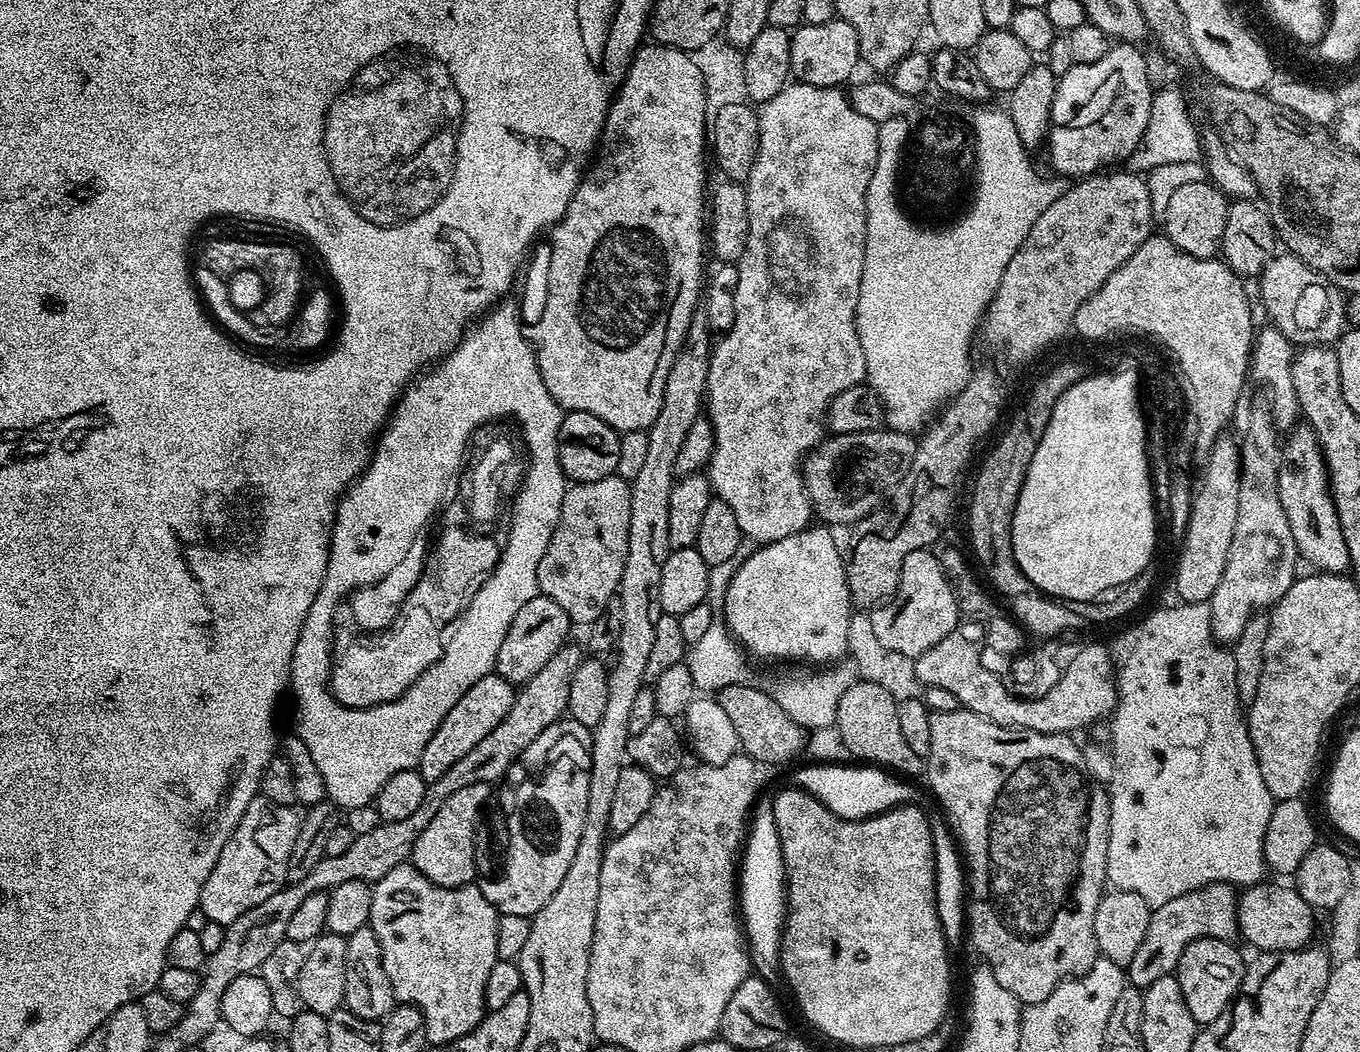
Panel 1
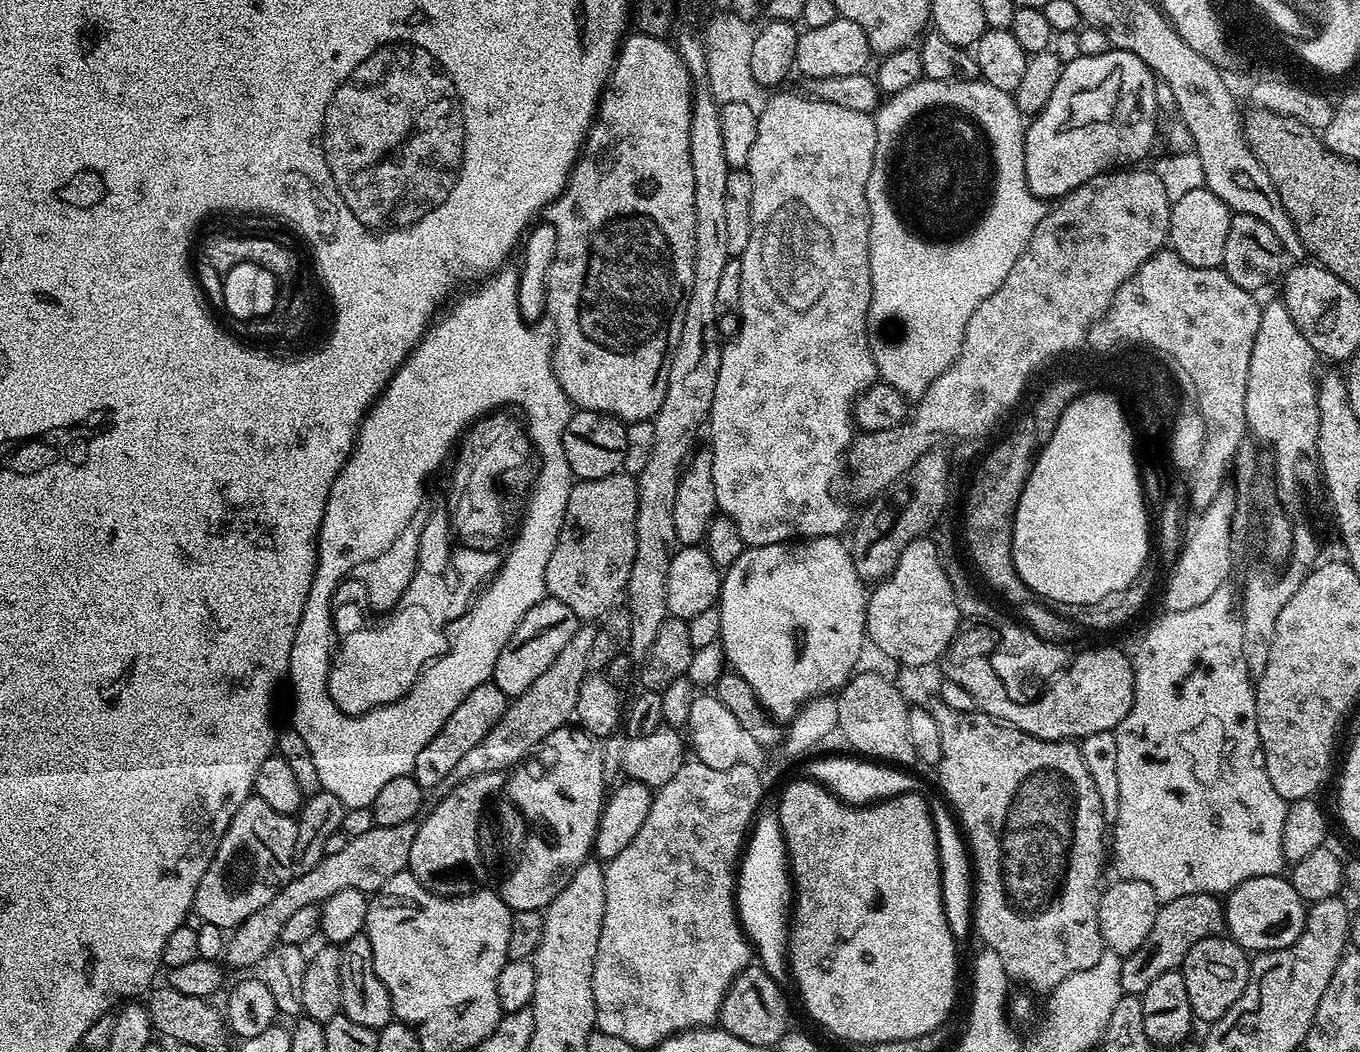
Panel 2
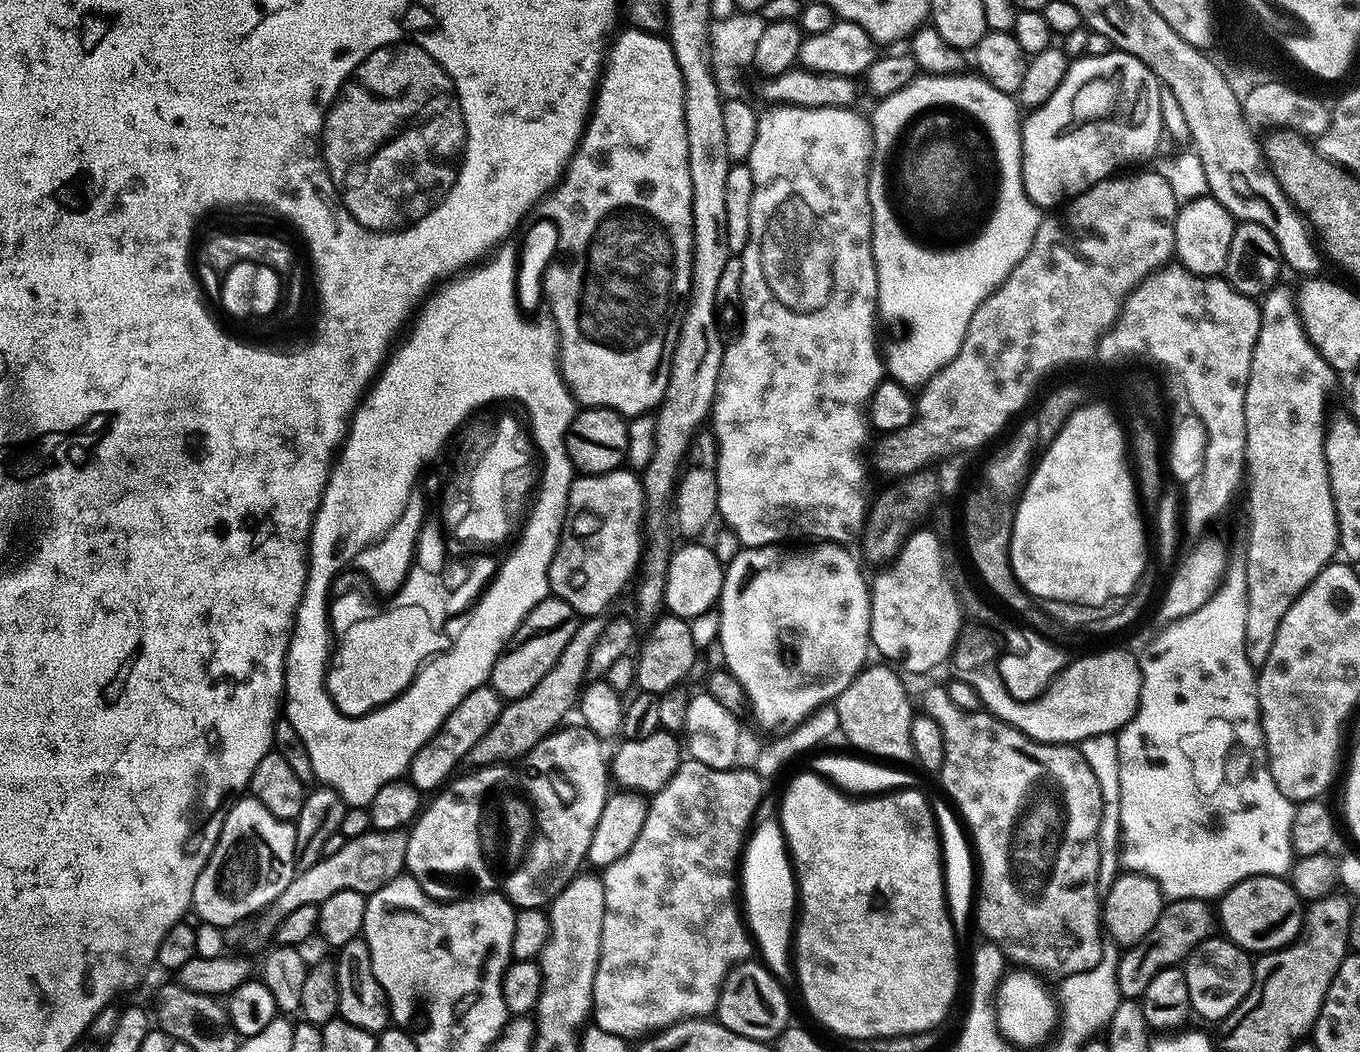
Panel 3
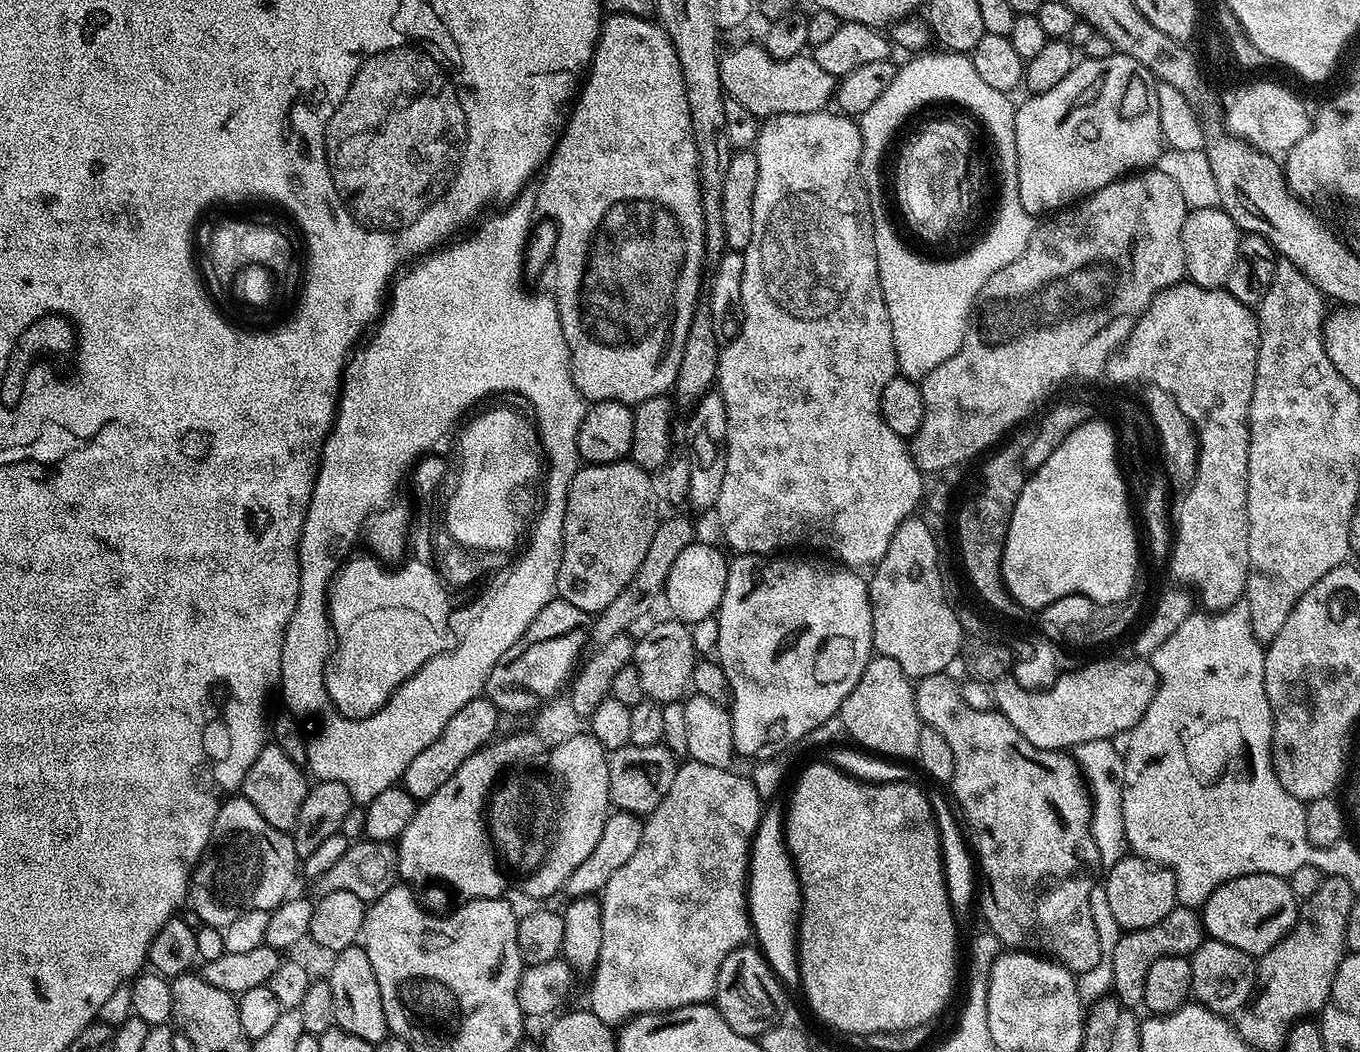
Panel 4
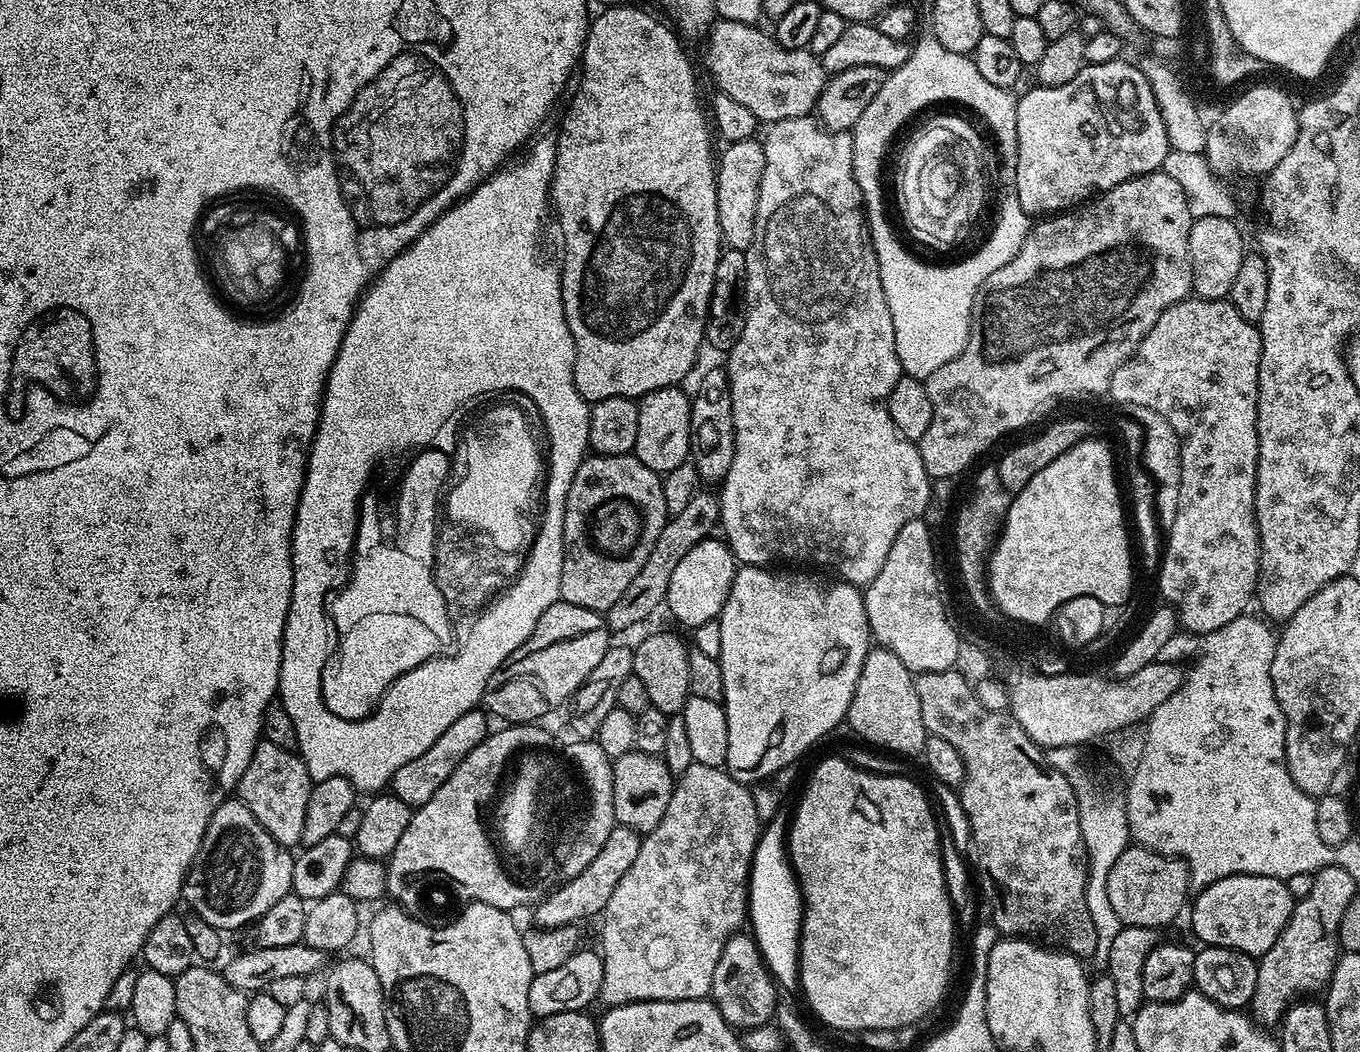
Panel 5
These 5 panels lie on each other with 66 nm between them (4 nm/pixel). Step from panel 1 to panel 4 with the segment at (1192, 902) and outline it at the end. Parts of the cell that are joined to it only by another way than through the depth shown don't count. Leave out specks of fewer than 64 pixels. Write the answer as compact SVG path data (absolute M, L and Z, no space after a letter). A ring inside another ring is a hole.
M1178 906L1162 922L1154 922L1154 926L1125 931L1118 938L1118 946L1114 946L1114 966L1112 967L1112 992L1121 1005L1128 1010L1136 1010L1144 1002L1144 979L1146 970L1154 966L1158 958L1167 956L1191 957L1194 950L1206 939L1201 917L1193 909Z

